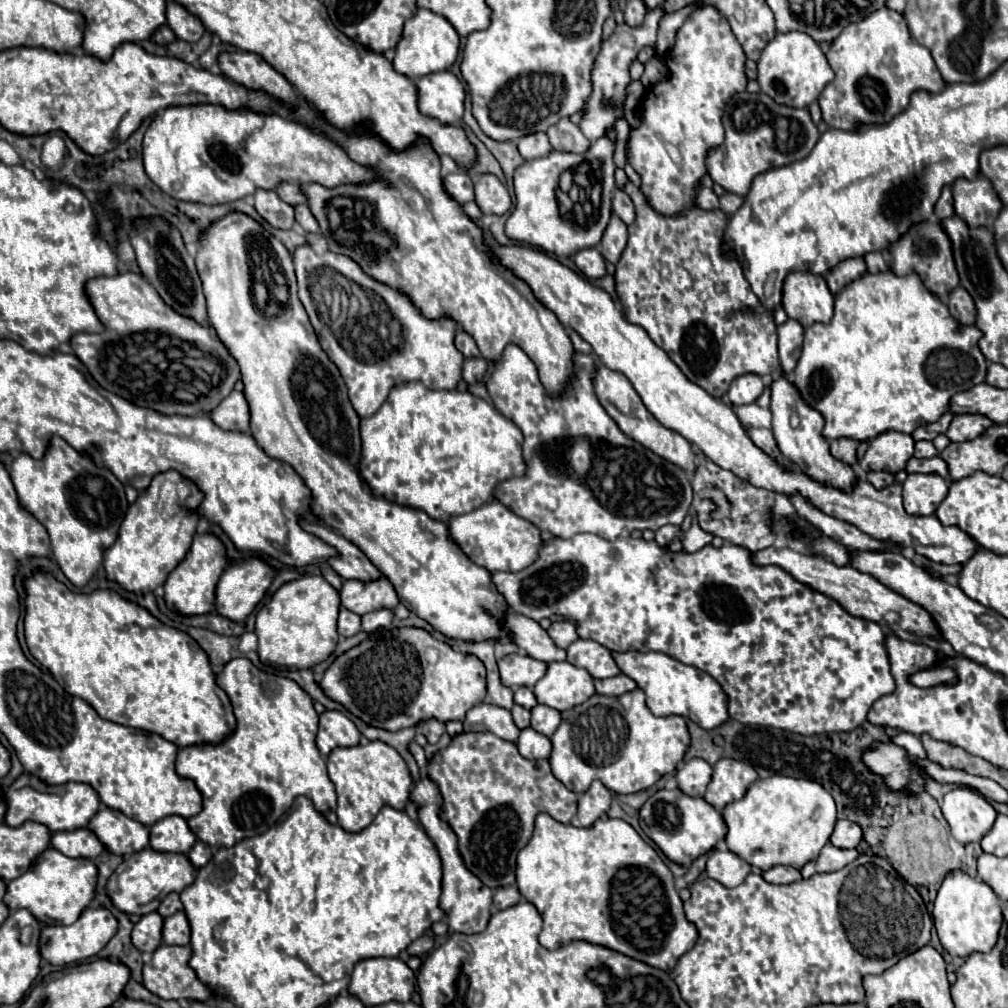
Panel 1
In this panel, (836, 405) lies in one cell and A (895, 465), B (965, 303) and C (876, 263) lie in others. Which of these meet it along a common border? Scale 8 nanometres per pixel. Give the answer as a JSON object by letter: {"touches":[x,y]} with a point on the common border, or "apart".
{"A":{"touches":[883,431]},"B":{"touches":[955,318]},"C":{"touches":[878,272]}}

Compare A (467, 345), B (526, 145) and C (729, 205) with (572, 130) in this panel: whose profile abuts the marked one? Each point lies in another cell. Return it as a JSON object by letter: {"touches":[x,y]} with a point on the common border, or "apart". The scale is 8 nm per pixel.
{"A":"apart","B":{"touches":[549,140]},"C":"apart"}

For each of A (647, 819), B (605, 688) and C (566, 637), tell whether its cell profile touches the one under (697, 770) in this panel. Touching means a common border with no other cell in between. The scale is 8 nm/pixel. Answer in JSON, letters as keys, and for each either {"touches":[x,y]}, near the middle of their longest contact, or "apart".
{"A":{"touches":[688,794]},"B":"apart","C":"apart"}

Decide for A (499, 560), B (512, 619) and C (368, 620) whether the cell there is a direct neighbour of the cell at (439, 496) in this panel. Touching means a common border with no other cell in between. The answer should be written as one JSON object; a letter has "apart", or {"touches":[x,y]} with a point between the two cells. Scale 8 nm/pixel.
{"A":{"touches":[470,510]},"B":"apart","C":"apart"}

